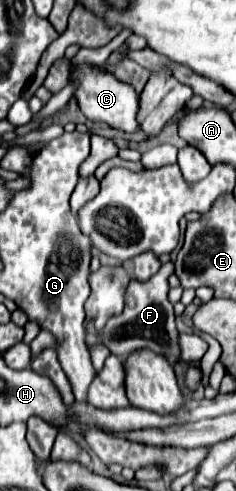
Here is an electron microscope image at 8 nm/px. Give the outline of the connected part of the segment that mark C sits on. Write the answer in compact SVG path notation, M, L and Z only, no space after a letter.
M82 65L78 71L72 73L70 79L80 79L80 87L76 91L78 105L82 113L92 119L92 121L104 121L112 129L120 129L124 133L138 133L140 123L138 123L138 93L134 91L132 85L122 83L114 79L108 71L98 71L90 65Z

